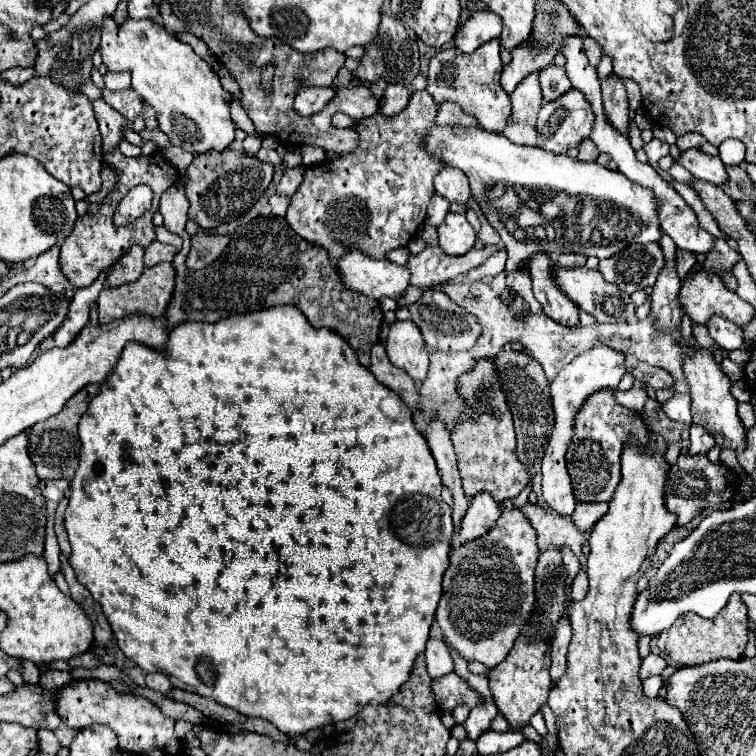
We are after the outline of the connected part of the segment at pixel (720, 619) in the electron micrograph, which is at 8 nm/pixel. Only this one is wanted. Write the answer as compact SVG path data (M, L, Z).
M734 593L726 605L726 609L720 611L720 615L716 615L714 619L700 619L700 615L682 615L680 619L676 619L676 623L668 629L662 631L658 637L658 647L678 665L700 665L700 663L708 663L714 659L742 659L744 657L744 649L748 643L748 609L746 603L742 601L742 597L738 593Z

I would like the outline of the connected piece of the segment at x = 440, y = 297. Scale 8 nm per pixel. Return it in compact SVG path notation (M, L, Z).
M426 289L416 303L400 307L396 311L396 317L414 321L422 331L426 347L432 351L468 351L470 347L476 345L476 339L480 339L482 331L480 321L472 319L472 315L464 311L464 307L452 303L452 299L448 299L440 289Z

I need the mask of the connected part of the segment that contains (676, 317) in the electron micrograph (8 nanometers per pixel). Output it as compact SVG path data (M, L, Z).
M662 231L662 237L658 243L664 251L664 267L654 283L650 301L652 301L652 313L656 319L656 327L668 333L680 323L684 315L680 307L680 297L678 297L682 279L676 273L676 253L678 253L676 243L672 241L670 235L666 235L666 231Z

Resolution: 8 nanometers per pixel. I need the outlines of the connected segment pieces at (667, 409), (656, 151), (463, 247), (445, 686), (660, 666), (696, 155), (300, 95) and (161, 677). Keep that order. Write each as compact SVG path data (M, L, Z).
M676 393L670 401L666 401L666 403L662 405L662 409L664 409L664 413L666 413L670 419L682 421L682 423L688 425L688 423L692 421L690 401L692 401L690 393Z
M652 139L650 143L644 145L644 151L648 155L650 165L656 167L658 165L658 159L662 159L662 157L666 157L670 153L670 145L664 143L664 141L660 141L660 139Z
M448 213L444 223L438 227L440 247L448 255L464 255L476 243L476 231L468 223L464 213Z
M456 673L444 675L442 679L434 681L432 683L432 691L436 695L438 705L444 711L452 711L456 705L468 705L472 709L472 707L478 707L478 705L484 703L480 693L476 693L468 685L468 681L462 679L460 675L456 675Z
M650 653L644 661L642 661L642 667L640 667L640 679L646 679L650 675L660 675L662 671L666 669L666 661L654 653Z
M696 149L682 151L676 163L680 163L684 169L688 169L696 179L704 179L714 185L722 185L728 179L720 157L710 157L702 151L696 151Z
M300 85L298 93L294 97L294 109L300 115L310 117L310 115L322 111L334 97L336 97L336 89L334 87L308 87L308 85Z
M148 673L146 675L146 685L154 691L160 691L162 695L166 695L172 689L172 683L170 683L168 675L164 675L164 673Z

